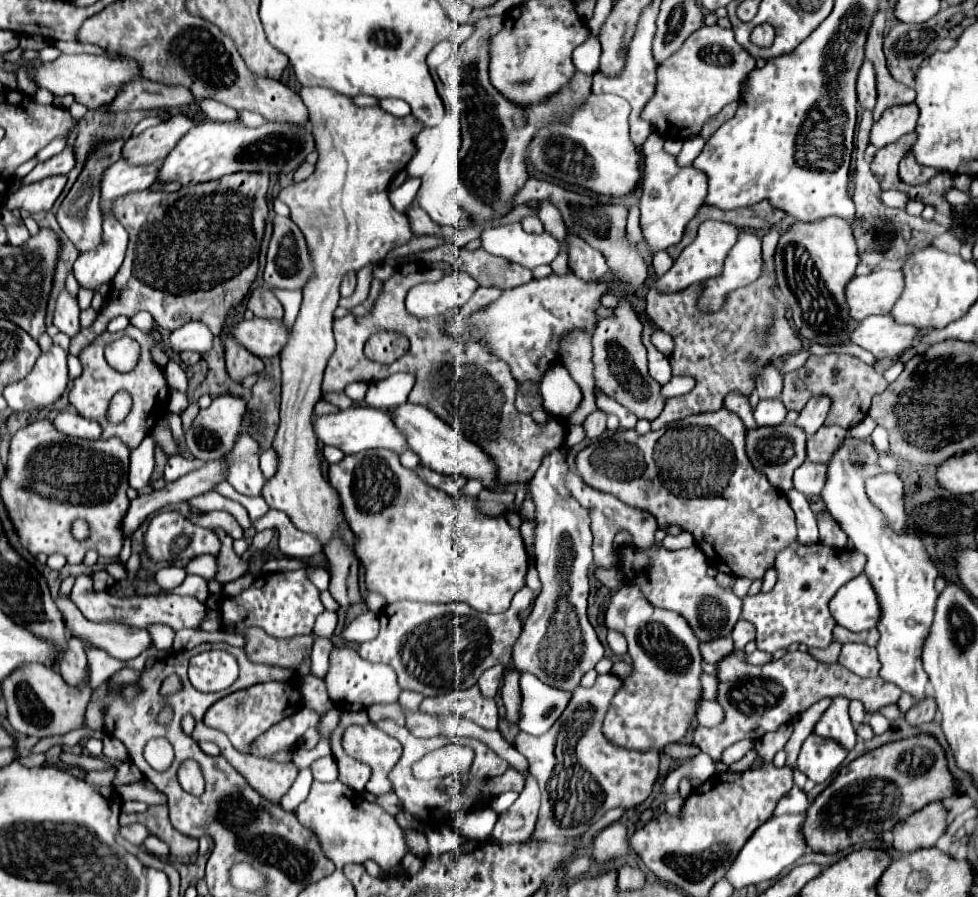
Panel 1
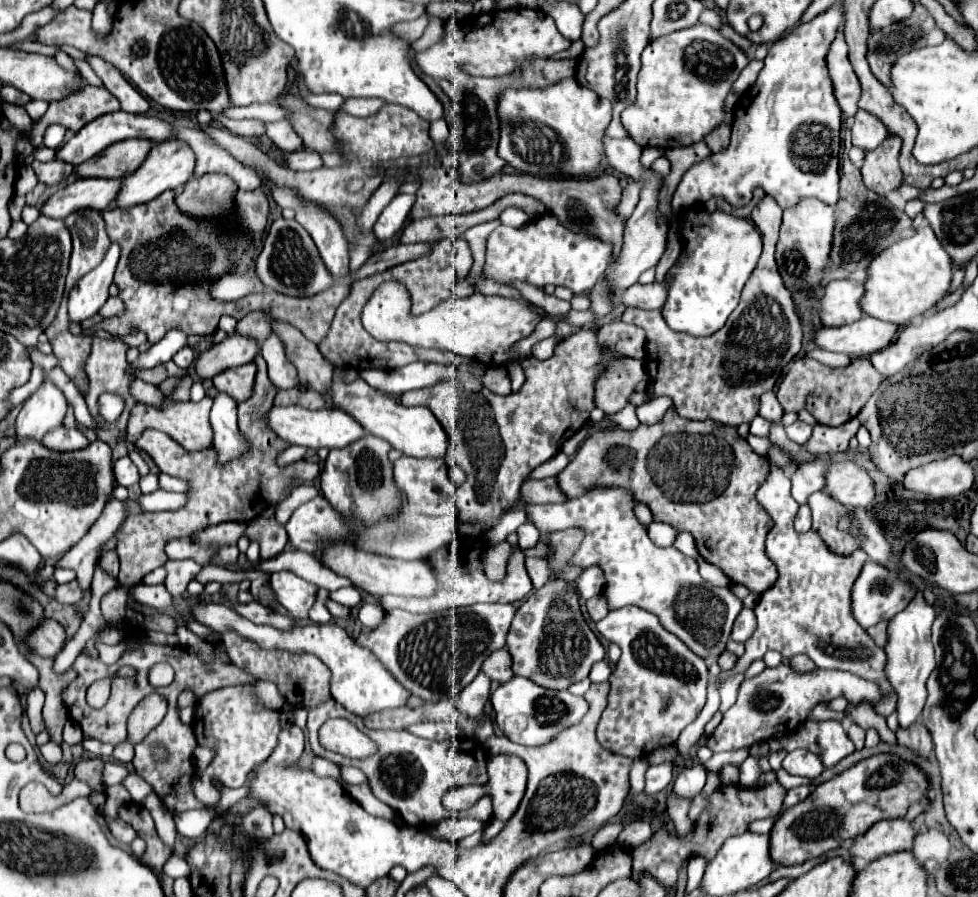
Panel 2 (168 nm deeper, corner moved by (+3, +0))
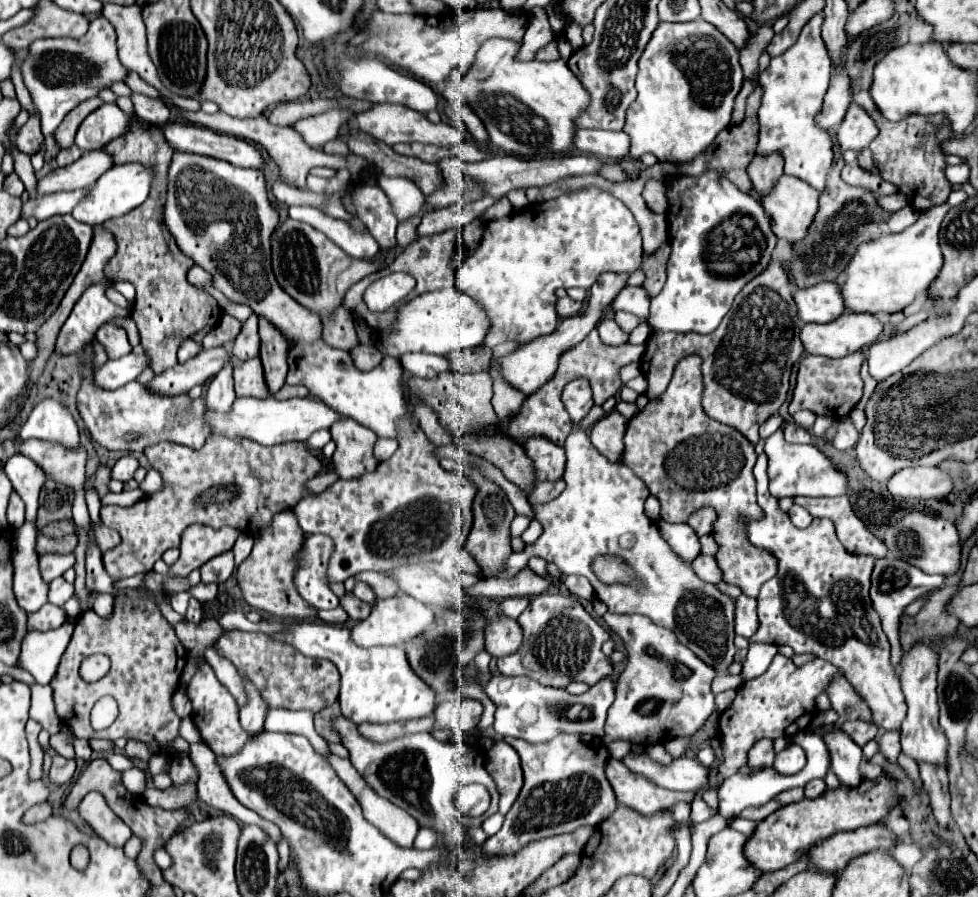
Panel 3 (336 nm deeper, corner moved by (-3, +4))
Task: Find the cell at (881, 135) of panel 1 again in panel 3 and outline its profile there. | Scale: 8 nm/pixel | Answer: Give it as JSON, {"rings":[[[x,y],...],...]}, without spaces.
{"rings":[[[852,103],[846,111],[844,121],[840,123],[840,129],[836,129],[834,133],[834,143],[838,147],[838,151],[862,151],[866,149],[872,139],[878,135],[878,129],[872,121],[872,117],[868,117],[868,113],[864,109],[860,109],[860,105]]]}

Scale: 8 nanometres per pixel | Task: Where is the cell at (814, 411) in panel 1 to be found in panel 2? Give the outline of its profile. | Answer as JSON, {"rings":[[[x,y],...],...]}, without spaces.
{"rings":[[[798,419],[794,425],[788,425],[788,427],[786,427],[786,433],[788,433],[788,437],[790,437],[794,443],[804,445],[804,443],[810,439],[810,435],[812,435],[812,427],[810,427],[808,423],[804,423],[804,421]]]}

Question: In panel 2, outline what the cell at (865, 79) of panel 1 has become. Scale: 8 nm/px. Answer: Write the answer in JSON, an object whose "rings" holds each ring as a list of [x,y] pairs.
{"rings":[[[840,33],[828,53],[828,69],[830,69],[830,77],[834,83],[834,95],[838,99],[838,105],[842,109],[844,117],[854,117],[854,113],[858,111],[858,97],[860,93],[860,81],[850,65],[848,55],[848,45],[844,41],[844,35]]]}

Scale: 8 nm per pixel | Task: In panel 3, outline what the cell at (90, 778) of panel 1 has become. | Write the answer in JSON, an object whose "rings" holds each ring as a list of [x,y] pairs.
{"rings":[[[38,803],[38,805],[30,807],[30,809],[24,813],[22,821],[24,821],[26,825],[34,825],[34,823],[40,823],[40,821],[48,819],[50,815],[52,815],[52,807],[50,807],[50,803]]]}

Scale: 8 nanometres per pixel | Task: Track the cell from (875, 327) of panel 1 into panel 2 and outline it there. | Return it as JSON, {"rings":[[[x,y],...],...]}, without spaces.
{"rings":[[[862,317],[852,325],[824,327],[816,333],[816,345],[826,351],[846,353],[850,357],[870,357],[886,345],[894,343],[898,325],[878,321],[874,317]]]}

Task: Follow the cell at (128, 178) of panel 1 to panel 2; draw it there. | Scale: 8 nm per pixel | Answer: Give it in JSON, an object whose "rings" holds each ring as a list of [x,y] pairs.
{"rings":[[[78,179],[76,183],[54,193],[42,207],[42,213],[52,219],[64,219],[68,213],[84,207],[102,211],[114,205],[114,193],[118,193],[118,185],[120,179]]]}

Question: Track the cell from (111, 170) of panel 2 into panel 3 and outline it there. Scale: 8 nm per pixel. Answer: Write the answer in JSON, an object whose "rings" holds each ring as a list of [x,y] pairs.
{"rings":[[[88,151],[76,163],[50,171],[44,179],[38,181],[36,193],[58,193],[58,191],[74,191],[92,187],[96,179],[112,167],[112,157],[104,151]]]}

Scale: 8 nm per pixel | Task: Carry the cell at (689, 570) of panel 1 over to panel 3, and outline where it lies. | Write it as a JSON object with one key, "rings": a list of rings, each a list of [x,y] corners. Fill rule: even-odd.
{"rings":[[[580,377],[576,381],[570,381],[562,391],[562,401],[564,401],[566,411],[572,417],[572,431],[564,443],[566,457],[568,457],[568,465],[566,465],[566,473],[564,473],[566,489],[550,503],[534,507],[536,519],[542,523],[544,533],[534,545],[528,545],[524,551],[512,553],[508,557],[506,569],[500,577],[502,579],[514,577],[528,563],[530,557],[538,555],[550,563],[556,563],[564,575],[572,573],[572,575],[588,577],[588,581],[594,587],[596,597],[608,605],[610,613],[638,613],[638,615],[650,617],[656,625],[672,629],[676,633],[678,641],[682,645],[686,645],[692,653],[696,653],[712,669],[716,669],[716,673],[726,673],[732,659],[734,659],[734,653],[736,653],[736,647],[734,647],[734,601],[730,597],[726,597],[724,593],[720,593],[716,589],[716,585],[700,581],[692,573],[690,563],[684,563],[676,553],[672,553],[672,549],[666,545],[666,541],[662,541],[662,537],[656,529],[656,523],[652,523],[644,515],[644,501],[650,495],[644,481],[640,481],[626,465],[612,465],[606,457],[602,457],[596,451],[596,447],[590,443],[588,433],[578,425],[584,419],[584,415],[590,411],[590,407],[594,405],[588,379]],[[600,553],[614,553],[614,555],[624,557],[628,561],[628,565],[634,569],[640,583],[632,583],[632,585],[604,585],[604,583],[600,583],[590,569],[592,559]]]}

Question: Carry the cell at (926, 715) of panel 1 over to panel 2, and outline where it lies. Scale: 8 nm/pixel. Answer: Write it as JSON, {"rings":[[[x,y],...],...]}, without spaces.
{"rings":[[[918,721],[918,725],[912,725],[910,729],[898,727],[896,737],[900,745],[916,749],[922,757],[928,757],[932,751],[932,737],[930,737],[930,731],[922,725],[922,721]]]}

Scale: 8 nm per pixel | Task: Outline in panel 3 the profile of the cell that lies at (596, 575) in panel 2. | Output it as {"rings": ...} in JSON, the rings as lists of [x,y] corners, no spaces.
{"rings":[[[566,575],[564,577],[564,585],[570,591],[570,595],[578,597],[578,599],[594,599],[594,589],[588,583],[586,577],[580,575]]]}

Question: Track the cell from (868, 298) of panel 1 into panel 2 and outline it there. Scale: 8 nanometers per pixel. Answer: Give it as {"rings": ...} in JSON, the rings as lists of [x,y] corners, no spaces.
{"rings":[[[830,281],[826,285],[824,297],[820,299],[820,319],[826,327],[840,327],[850,321],[858,321],[864,317],[858,301],[864,293],[864,281]]]}

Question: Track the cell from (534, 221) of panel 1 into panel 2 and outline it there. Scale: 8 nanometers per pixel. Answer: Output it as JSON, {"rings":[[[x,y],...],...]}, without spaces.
{"rings":[[[510,207],[510,209],[502,211],[500,221],[502,221],[502,225],[510,225],[510,227],[522,227],[522,225],[526,225],[526,221],[530,221],[530,217],[528,217],[524,211]]]}

